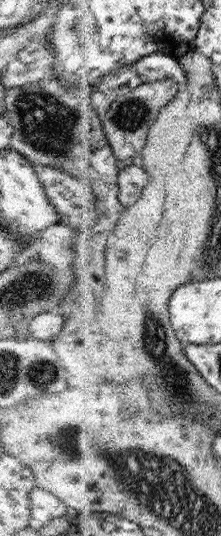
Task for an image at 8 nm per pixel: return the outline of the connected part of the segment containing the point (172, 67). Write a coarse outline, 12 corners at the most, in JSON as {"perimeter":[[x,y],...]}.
{"perimeter":[[154,53],[135,63],[145,83],[189,77],[178,58]]}

